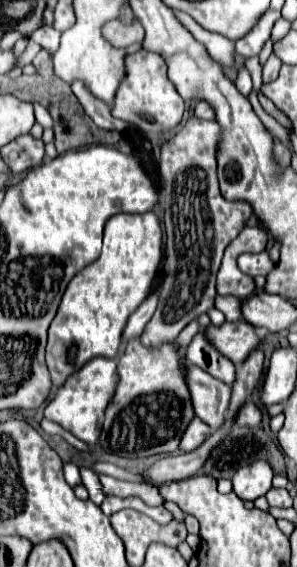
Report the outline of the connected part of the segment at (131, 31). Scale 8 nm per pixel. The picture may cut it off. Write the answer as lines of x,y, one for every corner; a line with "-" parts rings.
134,18
132,24
124,24
120,20
112,20
112,22
106,22
104,24
104,30
102,30
104,38
108,38
114,46
116,42
118,44
132,44
132,36
144,36
144,28
140,26
140,22

